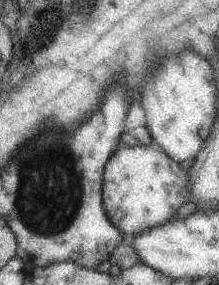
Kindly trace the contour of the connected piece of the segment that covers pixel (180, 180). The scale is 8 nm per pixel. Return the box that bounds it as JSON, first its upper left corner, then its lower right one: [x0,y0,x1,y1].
[100,142,187,239]

